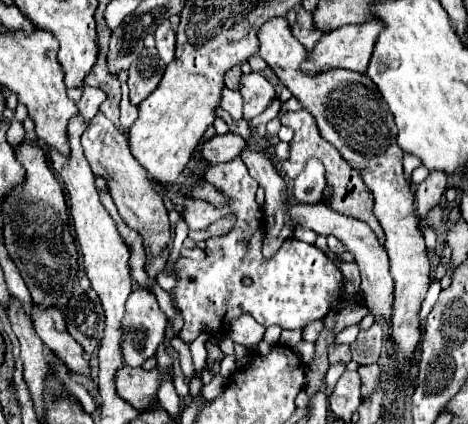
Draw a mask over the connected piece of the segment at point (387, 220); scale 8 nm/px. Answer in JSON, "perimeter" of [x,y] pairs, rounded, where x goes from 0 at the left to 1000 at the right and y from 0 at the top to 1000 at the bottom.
{"perimeter":[[[581,42],[551,71],[551,127],[590,170],[603,198],[650,245],[650,255],[675,278],[679,307],[697,335],[705,335],[752,396],[769,401],[774,425],[799,458],[799,505],[812,519],[825,552],[825,594],[833,608],[833,646],[842,656],[842,741],[838,741],[838,802],[846,816],[846,858],[855,887],[876,873],[876,844],[897,807],[897,717],[915,689],[919,618],[910,604],[906,557],[893,538],[885,448],[859,401],[859,354],[846,340],[846,297],[816,222],[782,175],[701,165],[679,179],[654,179],[641,170],[632,137],[650,137],[650,108],[624,85],[611,42]]]}

